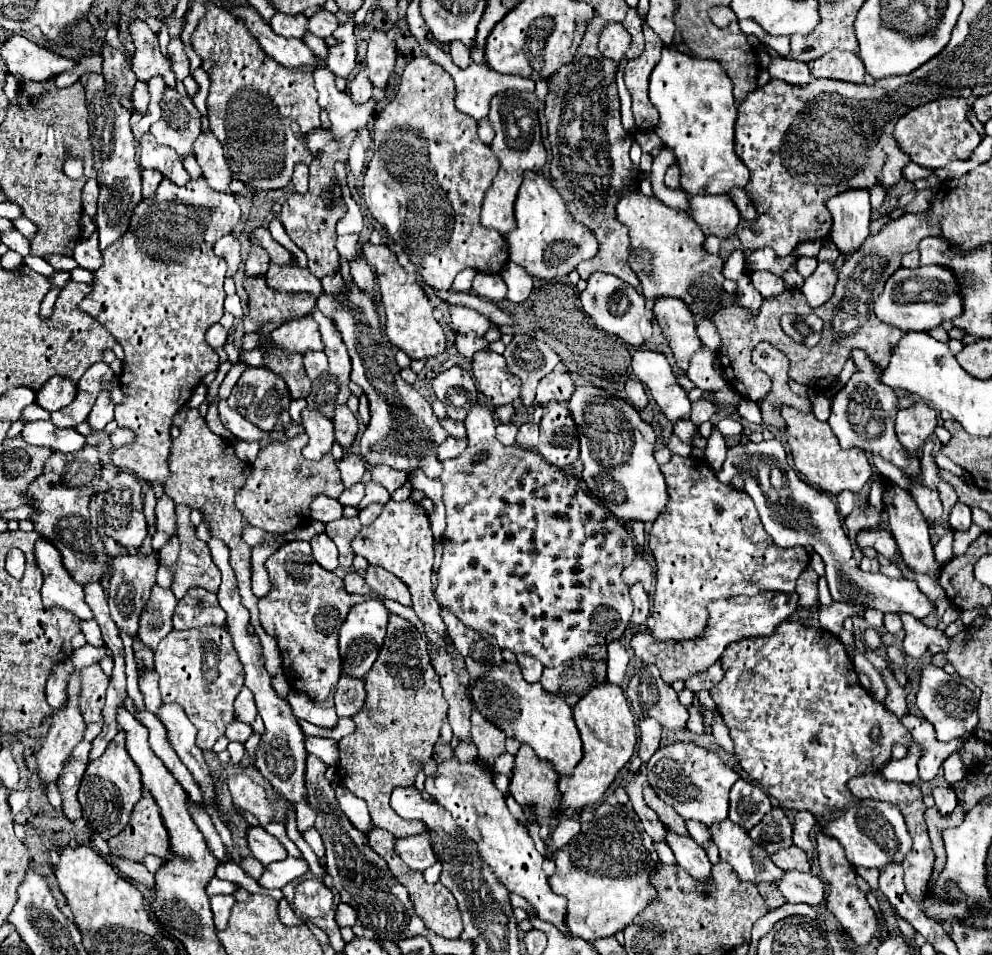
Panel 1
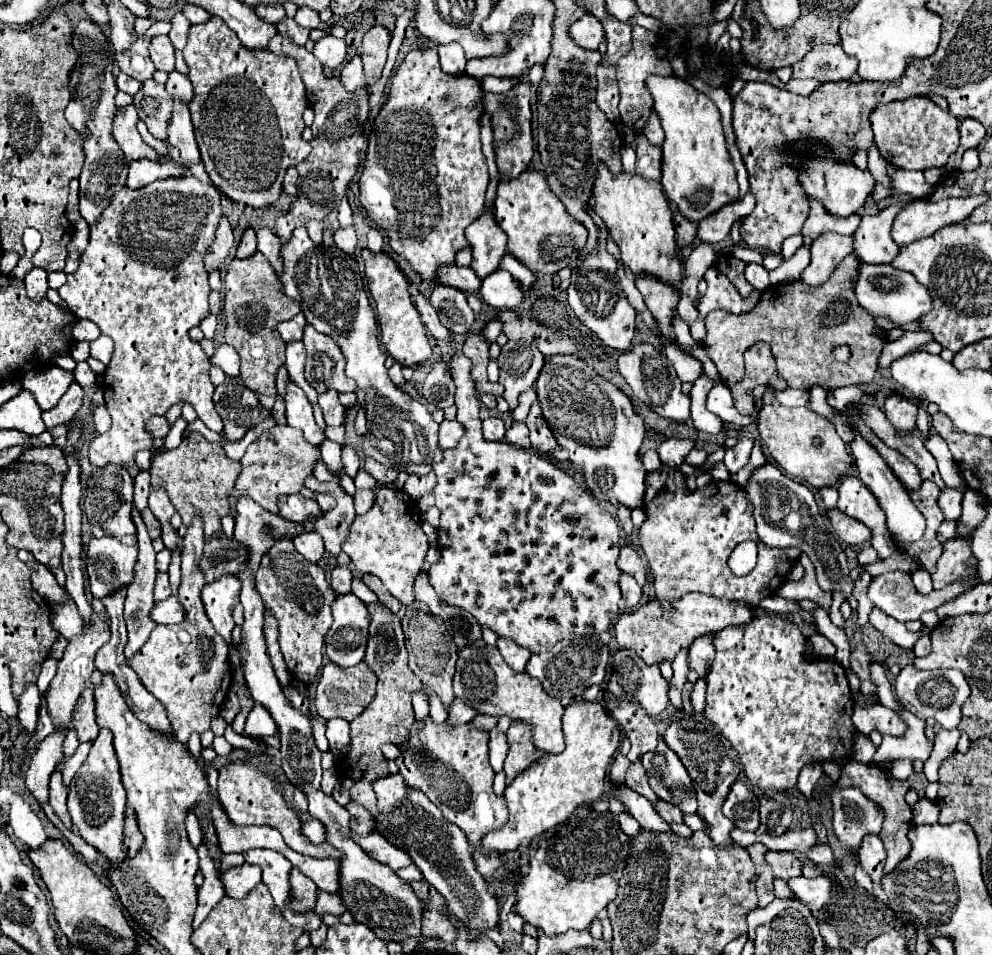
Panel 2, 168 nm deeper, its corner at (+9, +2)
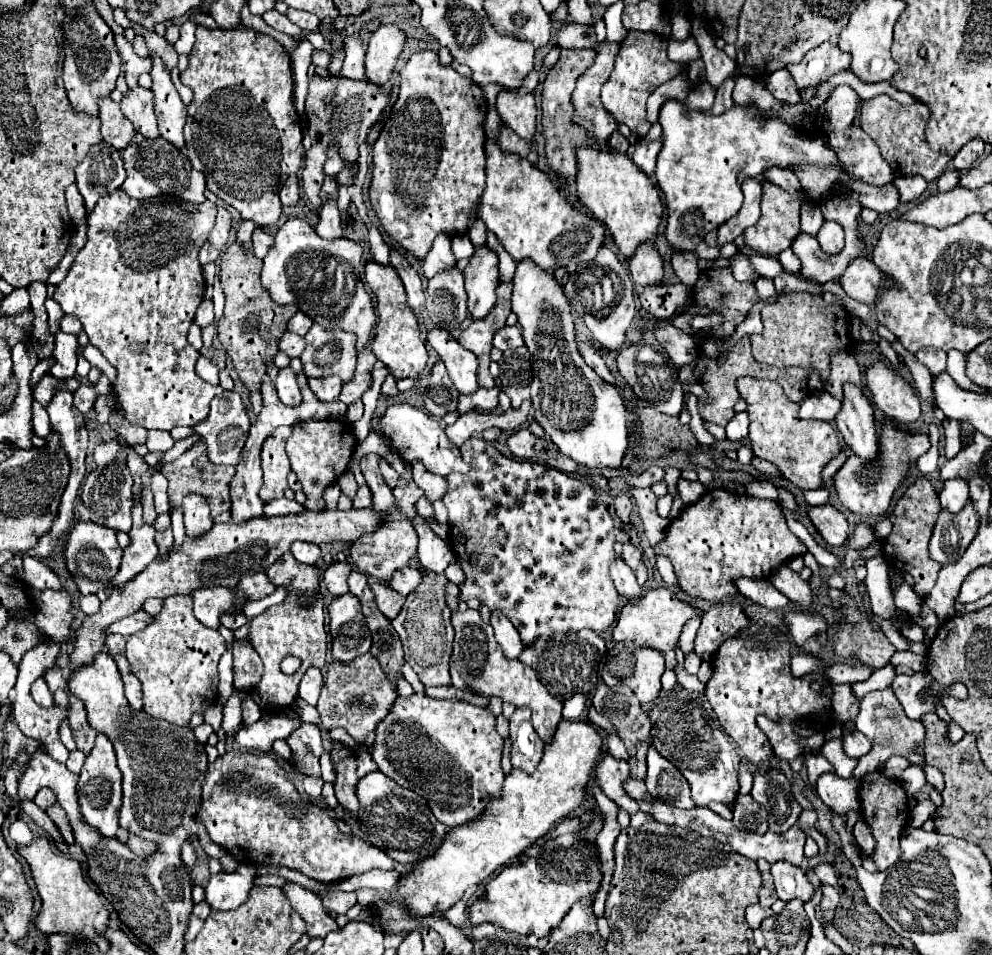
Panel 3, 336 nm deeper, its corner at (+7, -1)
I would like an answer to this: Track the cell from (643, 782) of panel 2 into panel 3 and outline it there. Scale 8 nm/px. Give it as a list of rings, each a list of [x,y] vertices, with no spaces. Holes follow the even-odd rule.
[[[638,745],[638,753],[628,759],[630,773],[636,779],[644,779],[646,777],[646,751],[648,751],[648,745]]]

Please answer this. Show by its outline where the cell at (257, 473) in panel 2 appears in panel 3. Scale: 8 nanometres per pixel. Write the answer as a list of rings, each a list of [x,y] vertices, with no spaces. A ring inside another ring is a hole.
[[[278,427],[262,445],[262,471],[264,471],[264,485],[260,489],[260,499],[264,503],[284,497],[288,489],[286,477],[290,475],[290,461],[284,451],[288,437],[292,435],[292,427]]]

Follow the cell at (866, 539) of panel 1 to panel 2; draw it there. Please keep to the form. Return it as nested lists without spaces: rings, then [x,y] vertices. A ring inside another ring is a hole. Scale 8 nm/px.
[[[832,508],[826,512],[836,536],[840,542],[850,544],[850,546],[858,546],[858,544],[866,544],[872,538],[872,532],[862,524],[856,522],[854,518],[848,518],[846,514],[840,514],[838,508]]]

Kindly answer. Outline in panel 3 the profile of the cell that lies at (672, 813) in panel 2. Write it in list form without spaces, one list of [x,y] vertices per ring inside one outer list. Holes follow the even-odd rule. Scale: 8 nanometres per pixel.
[[[636,779],[626,781],[626,793],[628,793],[630,797],[634,797],[634,799],[642,801],[642,803],[654,803],[654,801],[656,801],[656,799],[654,799],[654,797],[650,797],[650,793],[646,791],[644,781],[636,781]]]

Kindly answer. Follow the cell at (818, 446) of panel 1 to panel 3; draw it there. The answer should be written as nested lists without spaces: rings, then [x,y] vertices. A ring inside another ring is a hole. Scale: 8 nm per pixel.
[[[740,377],[738,379],[738,391],[742,399],[748,401],[748,413],[750,413],[750,447],[756,457],[766,459],[774,463],[782,477],[800,487],[806,489],[822,489],[822,469],[840,453],[842,445],[834,431],[834,427],[826,421],[814,421],[814,419],[800,419],[798,417],[798,403],[792,403],[782,387],[776,381],[768,379],[756,379],[756,377]]]

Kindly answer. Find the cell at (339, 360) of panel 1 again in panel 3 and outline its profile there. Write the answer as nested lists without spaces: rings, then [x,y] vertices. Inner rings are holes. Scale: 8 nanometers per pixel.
[[[312,325],[306,333],[306,349],[302,353],[306,377],[338,375],[344,383],[352,381],[356,369],[354,333],[330,331],[320,325]]]

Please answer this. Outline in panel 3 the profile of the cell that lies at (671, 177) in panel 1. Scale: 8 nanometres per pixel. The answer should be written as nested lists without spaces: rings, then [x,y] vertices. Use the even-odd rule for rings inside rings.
[[[662,139],[652,141],[652,143],[640,143],[634,151],[634,163],[650,177],[654,179],[654,169],[656,169],[656,157],[662,149]]]

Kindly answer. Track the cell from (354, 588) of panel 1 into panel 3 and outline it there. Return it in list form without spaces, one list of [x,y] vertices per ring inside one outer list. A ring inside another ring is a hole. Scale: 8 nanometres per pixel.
[[[334,563],[334,565],[330,565],[330,567],[324,571],[322,581],[324,581],[326,589],[328,589],[334,597],[348,593],[348,583],[346,583],[346,579],[348,579],[350,571],[352,571],[352,565],[350,565],[350,563]]]

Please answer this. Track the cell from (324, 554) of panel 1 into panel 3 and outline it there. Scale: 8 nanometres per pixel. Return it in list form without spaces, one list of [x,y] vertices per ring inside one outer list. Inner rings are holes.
[[[294,543],[292,545],[292,555],[300,561],[300,563],[308,563],[308,565],[314,565],[320,561],[322,553],[320,553],[320,547],[314,545],[314,543]]]

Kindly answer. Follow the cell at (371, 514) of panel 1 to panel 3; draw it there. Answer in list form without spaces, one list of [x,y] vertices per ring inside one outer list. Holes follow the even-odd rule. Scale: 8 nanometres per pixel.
[[[364,485],[364,487],[358,489],[358,493],[356,493],[356,497],[354,497],[354,509],[366,509],[366,507],[370,507],[370,505],[372,505],[370,489],[368,489],[368,485]]]

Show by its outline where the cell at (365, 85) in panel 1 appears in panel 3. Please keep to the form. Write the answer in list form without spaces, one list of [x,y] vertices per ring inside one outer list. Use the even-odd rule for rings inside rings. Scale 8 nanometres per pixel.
[[[346,37],[346,59],[342,65],[342,75],[350,79],[364,79],[364,43],[356,37]]]

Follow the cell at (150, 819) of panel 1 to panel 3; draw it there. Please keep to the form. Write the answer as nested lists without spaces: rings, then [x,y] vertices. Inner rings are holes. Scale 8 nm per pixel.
[[[128,833],[128,841],[126,841],[126,845],[130,847],[130,851],[132,851],[134,855],[140,855],[140,857],[146,857],[146,855],[150,855],[150,853],[156,851],[156,845],[154,845],[152,841],[140,839],[140,837],[132,835],[132,833]]]

